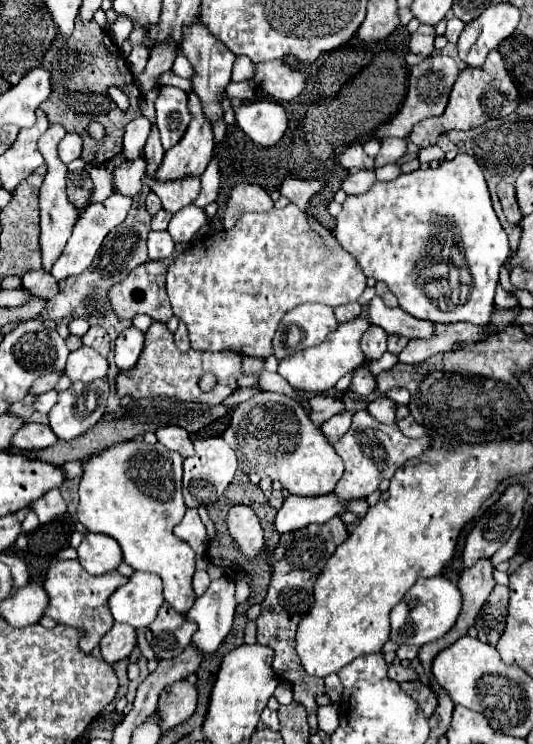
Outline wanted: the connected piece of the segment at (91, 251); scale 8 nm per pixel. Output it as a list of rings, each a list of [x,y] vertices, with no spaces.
[[[114,193],[111,197],[107,197],[105,201],[101,201],[101,203],[91,203],[91,205],[87,205],[87,207],[81,211],[81,215],[77,217],[77,223],[75,223],[75,227],[73,227],[73,235],[69,237],[65,251],[61,253],[61,257],[57,259],[55,267],[51,269],[51,275],[53,275],[57,281],[63,281],[63,279],[67,279],[67,277],[71,277],[71,275],[79,275],[81,271],[85,271],[85,269],[91,265],[91,261],[95,259],[95,255],[97,255],[103,239],[107,237],[107,233],[109,233],[113,227],[117,227],[119,223],[125,221],[131,204],[131,197]]]

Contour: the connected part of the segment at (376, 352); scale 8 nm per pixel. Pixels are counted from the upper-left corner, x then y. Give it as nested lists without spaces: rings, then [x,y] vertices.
[[[371,325],[361,337],[361,351],[365,359],[379,359],[387,351],[387,333],[381,327]]]

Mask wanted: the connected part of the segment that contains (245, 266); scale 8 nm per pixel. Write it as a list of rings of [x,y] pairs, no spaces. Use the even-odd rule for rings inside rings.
[[[293,203],[283,209],[273,207],[273,211],[265,213],[243,213],[233,229],[203,237],[175,257],[175,261],[171,261],[167,267],[167,289],[175,289],[171,307],[175,317],[187,325],[191,349],[229,349],[239,355],[259,359],[265,359],[273,353],[273,335],[289,309],[305,301],[321,301],[323,305],[331,307],[357,301],[367,287],[365,281],[367,279],[357,259],[339,245],[335,235]]]

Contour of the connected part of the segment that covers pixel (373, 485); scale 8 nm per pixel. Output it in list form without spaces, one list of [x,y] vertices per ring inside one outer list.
[[[357,411],[353,415],[353,423],[351,423],[347,435],[343,435],[333,445],[345,463],[345,473],[339,479],[333,493],[345,507],[355,499],[367,499],[373,491],[377,491],[377,487],[383,479],[391,479],[393,473],[397,471],[397,467],[401,467],[405,461],[409,461],[413,457],[419,457],[423,451],[427,451],[431,447],[431,443],[433,443],[433,439],[429,435],[411,439],[411,437],[405,437],[395,423],[383,425],[375,417],[371,417],[367,411]]]

